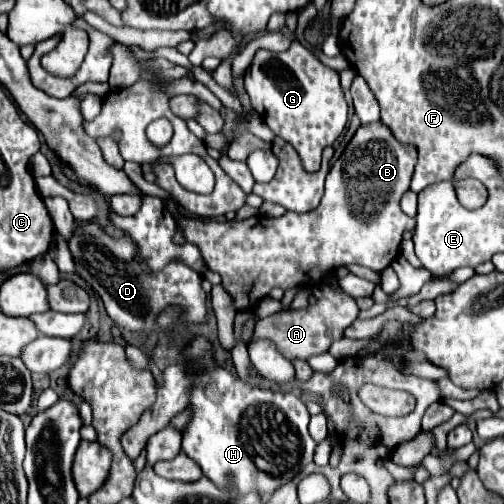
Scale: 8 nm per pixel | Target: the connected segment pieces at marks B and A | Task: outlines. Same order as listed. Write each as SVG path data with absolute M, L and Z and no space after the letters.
M373 122L359 126L353 140L347 144L343 156L331 166L331 172L325 180L325 194L321 204L305 214L285 212L279 218L269 216L253 216L241 222L217 222L217 220L199 220L199 218L183 218L177 216L179 228L183 228L183 236L187 242L199 246L205 264L209 270L219 272L223 278L223 288L233 296L237 310L253 308L261 298L269 294L271 288L279 286L283 290L293 286L317 286L323 280L323 274L347 266L361 264L381 274L397 256L399 244L405 230L415 228L415 220L401 212L399 200L409 190L413 168L417 162L417 152L413 146L399 144L389 128L383 122Z
M317 286L315 298L317 302L309 310L285 310L283 314L273 314L269 318L259 320L253 338L273 340L277 350L289 360L293 358L307 360L313 354L327 352L331 342L339 340L343 336L343 330L357 318L359 308L355 304L355 298L351 298L339 286Z

